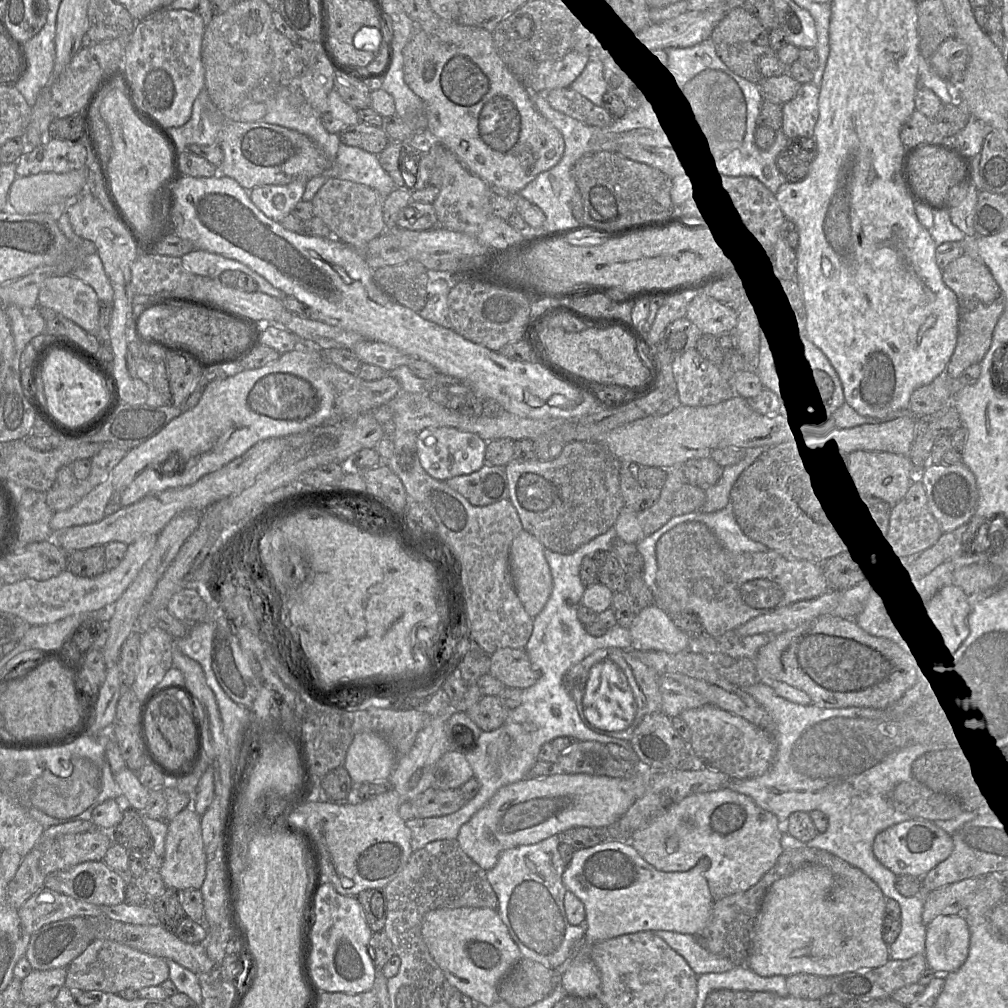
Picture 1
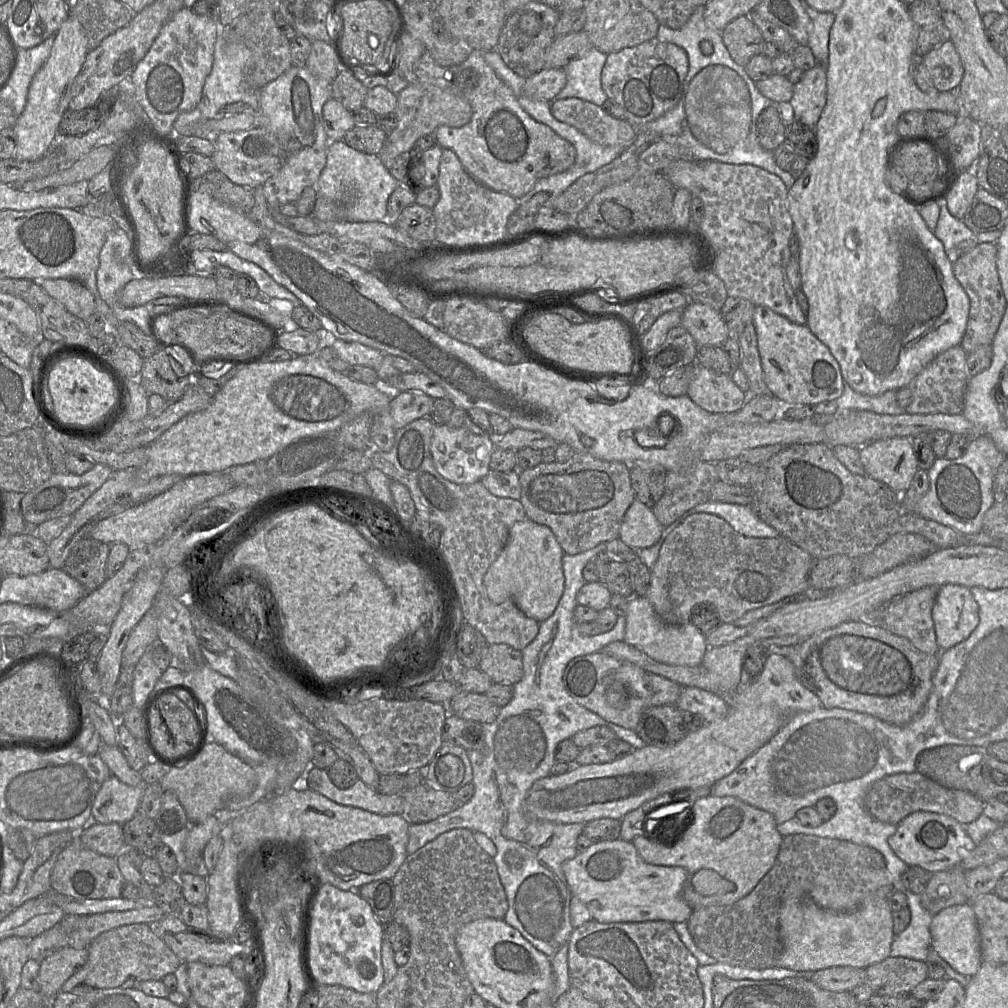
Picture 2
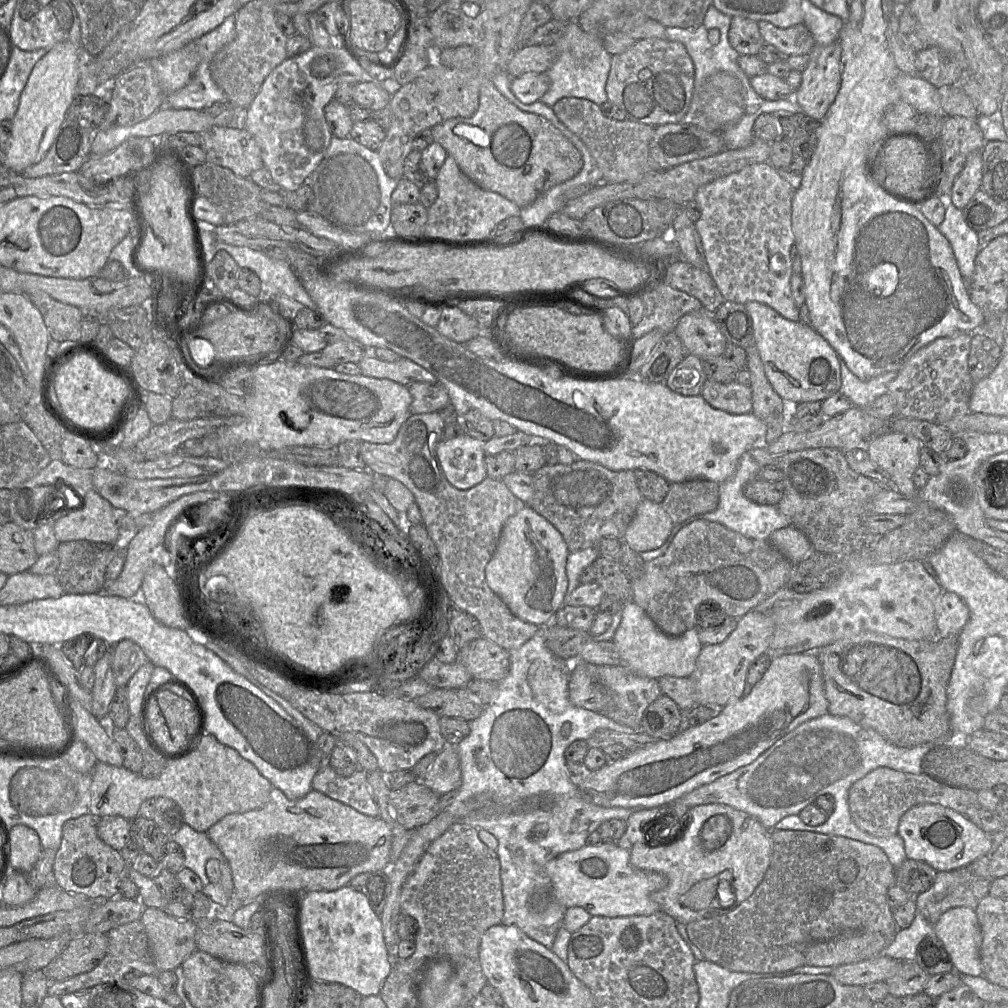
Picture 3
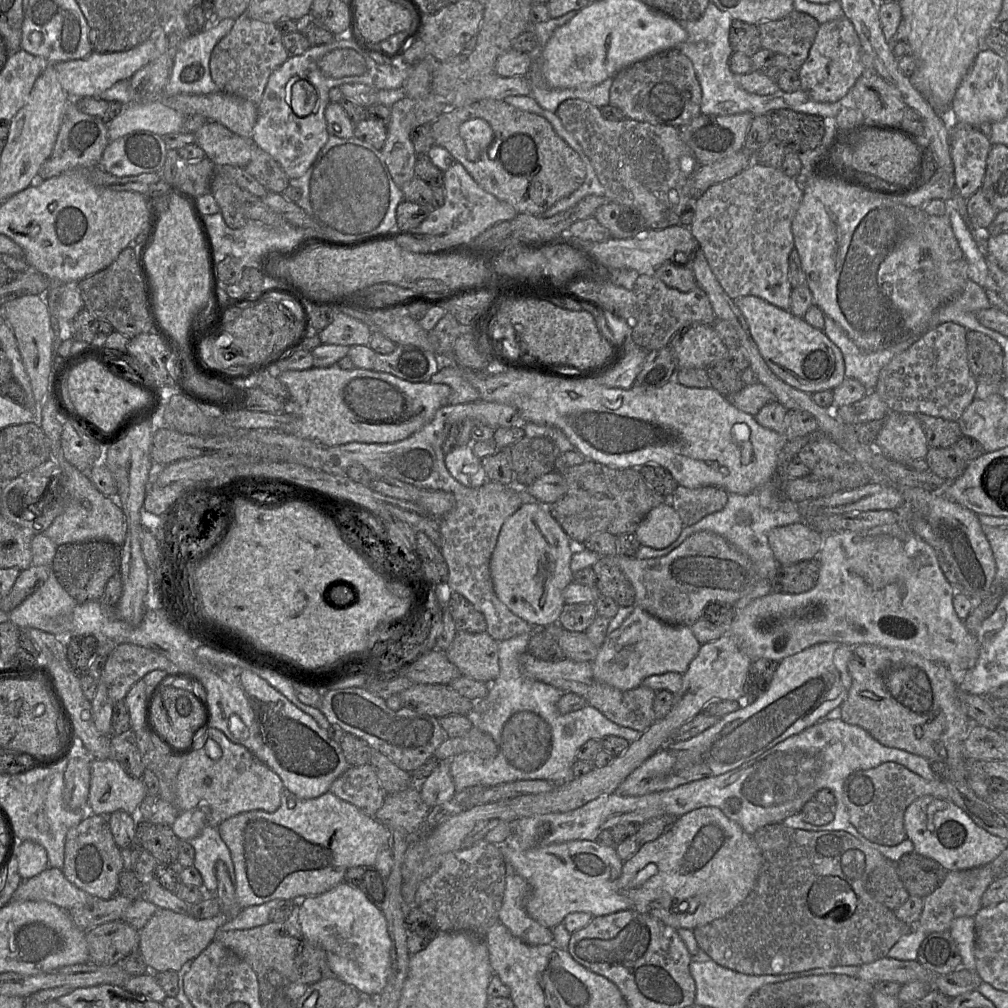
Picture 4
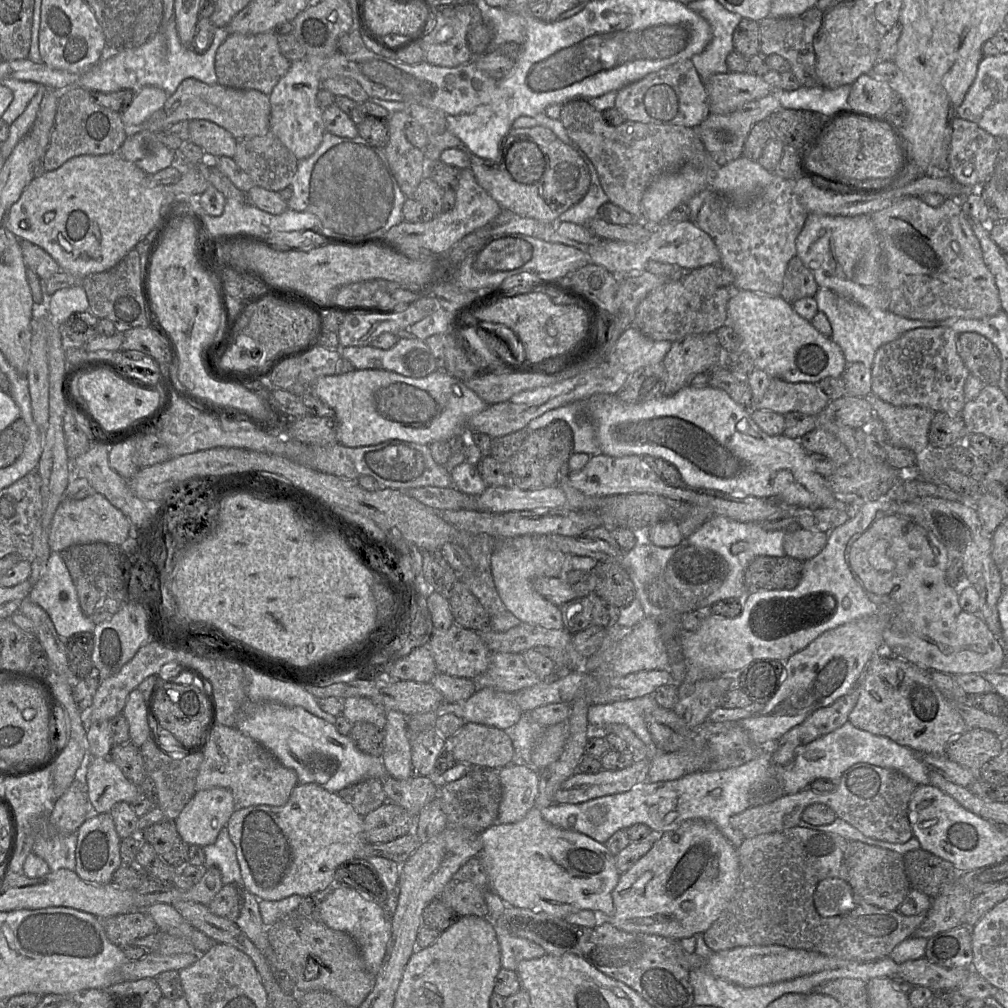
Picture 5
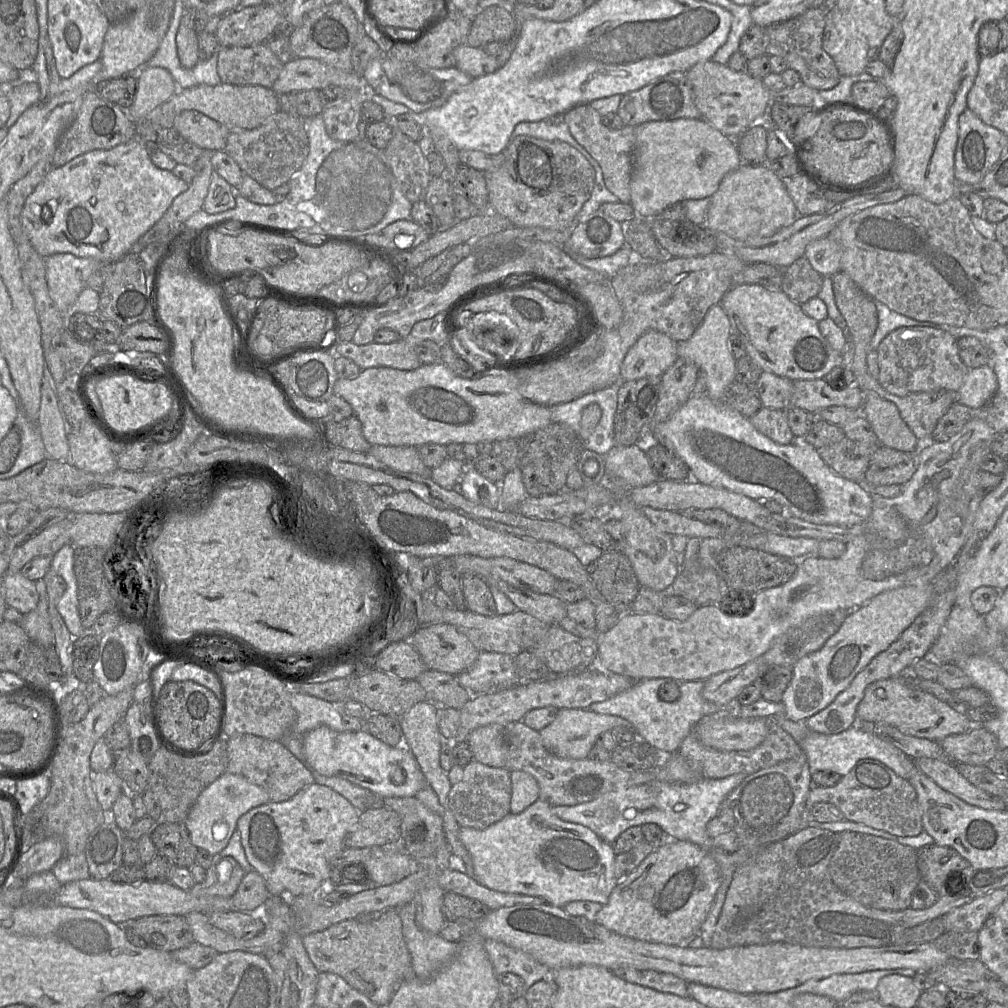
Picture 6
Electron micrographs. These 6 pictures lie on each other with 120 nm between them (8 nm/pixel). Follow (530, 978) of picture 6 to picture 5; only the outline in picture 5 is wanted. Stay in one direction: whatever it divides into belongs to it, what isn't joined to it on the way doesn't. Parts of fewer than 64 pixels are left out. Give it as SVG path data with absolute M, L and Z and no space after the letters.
M494 924L494 929L500 946L501 968L515 971L521 961L540 958L546 954L538 944L510 935L501 925Z

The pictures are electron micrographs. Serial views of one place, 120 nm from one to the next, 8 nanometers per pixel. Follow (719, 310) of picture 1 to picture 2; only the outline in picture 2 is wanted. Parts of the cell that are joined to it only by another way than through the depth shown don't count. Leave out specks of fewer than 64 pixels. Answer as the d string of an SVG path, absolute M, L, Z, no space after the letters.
M690 301L683 309L680 323L698 346L721 346L729 337L720 311L709 305Z

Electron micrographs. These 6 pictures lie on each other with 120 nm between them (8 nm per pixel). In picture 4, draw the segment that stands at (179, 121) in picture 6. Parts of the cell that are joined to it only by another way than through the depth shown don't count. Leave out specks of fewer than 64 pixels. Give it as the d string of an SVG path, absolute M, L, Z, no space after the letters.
M208 121L194 132L195 144L216 166L245 167L252 156L252 141L232 132L222 124Z

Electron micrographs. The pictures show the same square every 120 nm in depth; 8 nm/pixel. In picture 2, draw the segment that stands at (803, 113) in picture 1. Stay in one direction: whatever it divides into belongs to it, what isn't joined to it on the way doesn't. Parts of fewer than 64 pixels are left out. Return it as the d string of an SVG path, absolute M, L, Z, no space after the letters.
M816 64L804 73L803 78L794 85L794 93L789 101L794 110L794 119L815 129L827 100L826 67Z

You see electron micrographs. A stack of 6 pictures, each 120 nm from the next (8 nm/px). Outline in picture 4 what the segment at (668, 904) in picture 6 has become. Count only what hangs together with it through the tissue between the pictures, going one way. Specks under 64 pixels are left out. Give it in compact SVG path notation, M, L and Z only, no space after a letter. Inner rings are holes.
M702 807L678 817L676 821L662 835L660 835L657 839L644 844L635 855L633 855L627 861L624 861L622 873L618 881L617 891L619 894L627 897L632 902L632 910L641 914L648 914L653 916L663 922L665 925L670 926L675 930L694 930L697 927L704 926L718 918L725 916L737 905L739 905L753 889L761 866L762 854L753 838L753 835L747 834L736 822L729 819L719 808ZM688 898L692 898L695 899L695 901L698 901L698 907L692 913L688 913L690 902L685 901Z

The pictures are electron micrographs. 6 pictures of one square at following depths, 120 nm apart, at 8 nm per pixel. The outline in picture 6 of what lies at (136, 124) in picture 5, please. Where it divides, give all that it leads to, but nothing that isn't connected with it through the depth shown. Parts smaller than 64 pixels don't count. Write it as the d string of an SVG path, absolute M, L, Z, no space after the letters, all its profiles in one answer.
M145 67L138 72L137 90L128 114L135 121L143 119L178 91L170 72L161 67Z

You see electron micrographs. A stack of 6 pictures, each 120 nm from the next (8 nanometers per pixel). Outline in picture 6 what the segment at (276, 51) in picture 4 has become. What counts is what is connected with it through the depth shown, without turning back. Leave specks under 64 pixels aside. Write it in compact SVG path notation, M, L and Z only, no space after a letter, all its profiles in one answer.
M259 43L220 48L217 72L222 83L272 88L283 65L265 43Z

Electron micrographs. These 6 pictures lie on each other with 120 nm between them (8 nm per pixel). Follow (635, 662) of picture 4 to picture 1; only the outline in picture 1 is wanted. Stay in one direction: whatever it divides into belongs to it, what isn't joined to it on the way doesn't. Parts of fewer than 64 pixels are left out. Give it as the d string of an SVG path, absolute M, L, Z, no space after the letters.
M657 605L638 611L629 627L633 647L645 651L678 653L688 650L690 639Z

